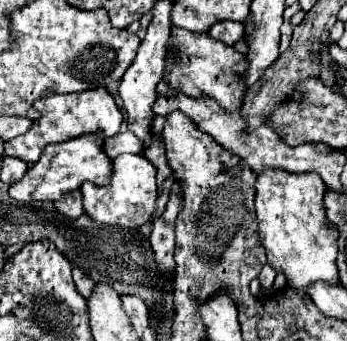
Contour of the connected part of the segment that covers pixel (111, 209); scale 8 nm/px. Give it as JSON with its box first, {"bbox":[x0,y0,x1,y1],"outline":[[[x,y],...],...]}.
{"bbox":[82,155,156,229],"outline":[[[120,155],[112,159],[112,177],[104,187],[92,183],[82,183],[82,207],[84,213],[100,225],[120,225],[128,229],[138,229],[142,223],[150,221],[156,211],[156,167],[144,155]]]}

